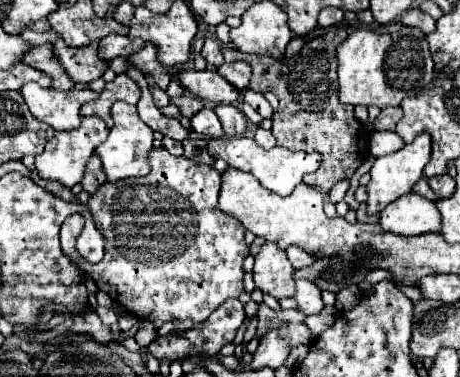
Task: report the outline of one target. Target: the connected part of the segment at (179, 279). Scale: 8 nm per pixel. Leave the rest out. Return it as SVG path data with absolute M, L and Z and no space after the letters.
M164 146L152 148L148 154L150 174L142 178L126 178L118 182L104 182L88 200L90 214L96 228L106 240L106 254L100 264L88 264L72 250L72 238L60 238L64 254L86 274L92 276L98 290L106 292L116 304L130 314L150 320L160 328L166 320L176 324L176 332L192 328L208 318L228 298L238 298L244 290L242 262L248 256L244 242L244 226L238 218L218 210L218 194L222 174L206 164L172 156Z

